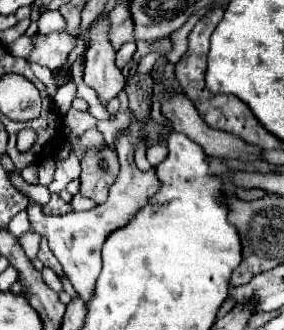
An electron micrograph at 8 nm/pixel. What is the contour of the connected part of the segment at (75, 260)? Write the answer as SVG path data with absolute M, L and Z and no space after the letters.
M149 118L149 126L143 126L137 120L133 120L129 132L121 134L117 138L115 152L119 156L121 170L115 178L115 184L111 186L107 202L91 208L89 212L69 212L65 216L47 216L47 214L41 212L39 204L33 204L33 206L27 208L31 228L49 240L51 252L61 262L65 276L73 284L75 292L85 300L85 304L89 304L91 296L95 294L95 280L101 272L101 246L103 246L103 242L107 240L107 236L111 232L115 232L117 228L123 228L131 218L135 218L135 212L139 212L139 208L143 208L151 200L155 190L159 190L156 172L152 171L152 176L141 176L141 170L135 166L135 160L133 160L135 144L141 140L143 130L147 134L147 144L153 144L159 132L165 132L165 134L171 132L171 128L159 126L151 118Z

